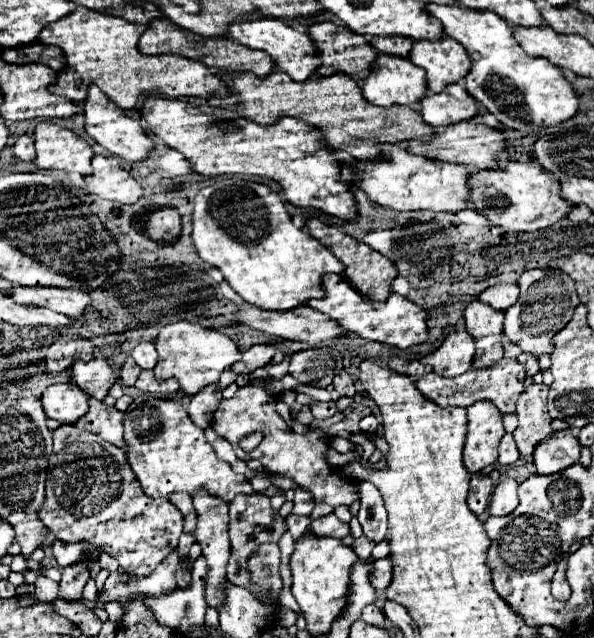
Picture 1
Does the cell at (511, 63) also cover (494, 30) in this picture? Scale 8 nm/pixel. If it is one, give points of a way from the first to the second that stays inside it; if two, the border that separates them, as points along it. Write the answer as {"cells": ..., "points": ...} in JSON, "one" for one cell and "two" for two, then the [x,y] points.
{"cells":"one","points":[[498,47]]}

